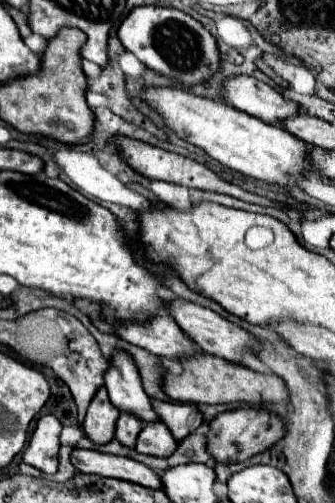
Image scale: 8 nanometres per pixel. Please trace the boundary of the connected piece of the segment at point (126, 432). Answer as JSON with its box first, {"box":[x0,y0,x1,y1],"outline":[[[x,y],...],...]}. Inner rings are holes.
{"box":[116,413,142,447],"outline":[[[120,413],[118,423],[116,423],[116,439],[122,445],[134,447],[140,431],[142,431],[142,421],[138,417],[134,417],[132,413]]]}

